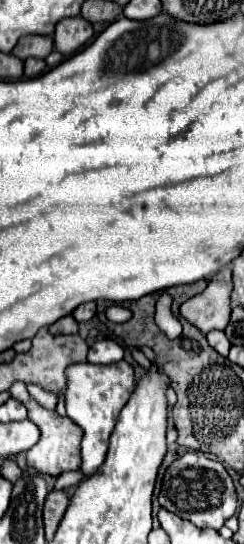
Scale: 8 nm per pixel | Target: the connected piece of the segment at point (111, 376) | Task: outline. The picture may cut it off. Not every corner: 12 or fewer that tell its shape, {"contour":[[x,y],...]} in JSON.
{"contour":[[127,361],[67,369],[65,407],[85,433],[81,471],[105,461],[135,389]]}

